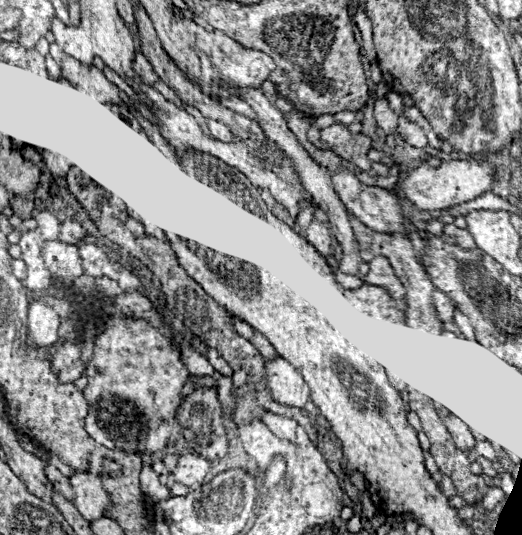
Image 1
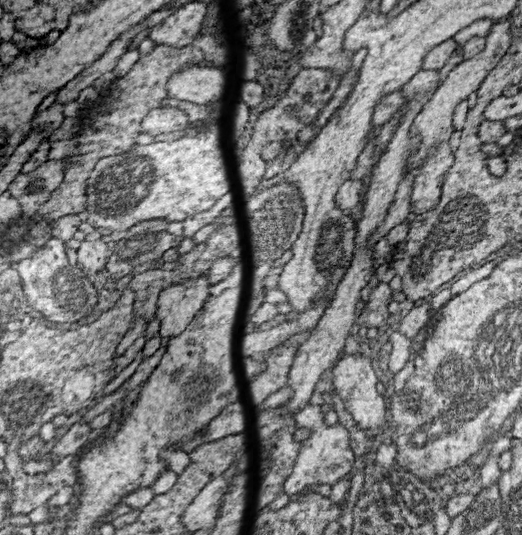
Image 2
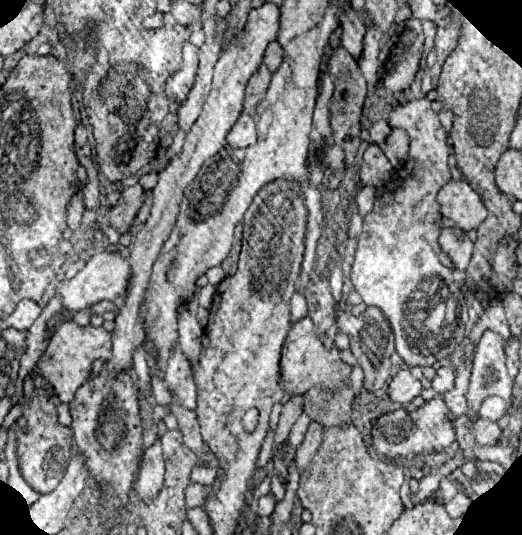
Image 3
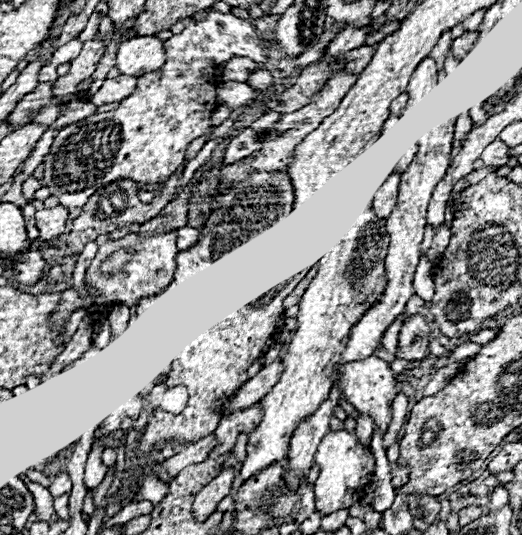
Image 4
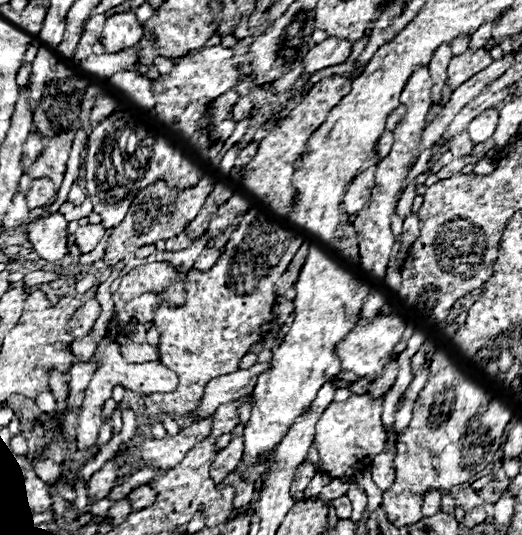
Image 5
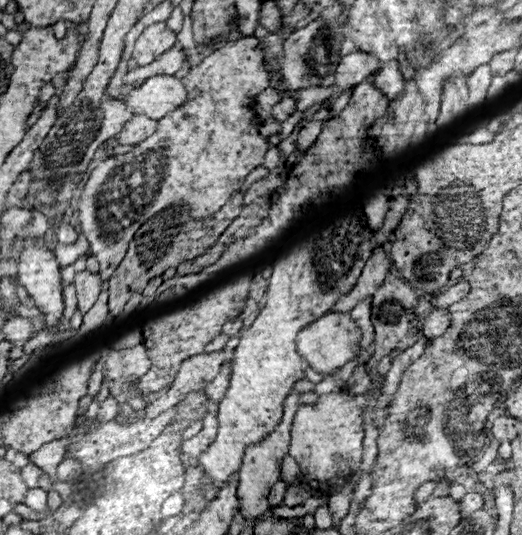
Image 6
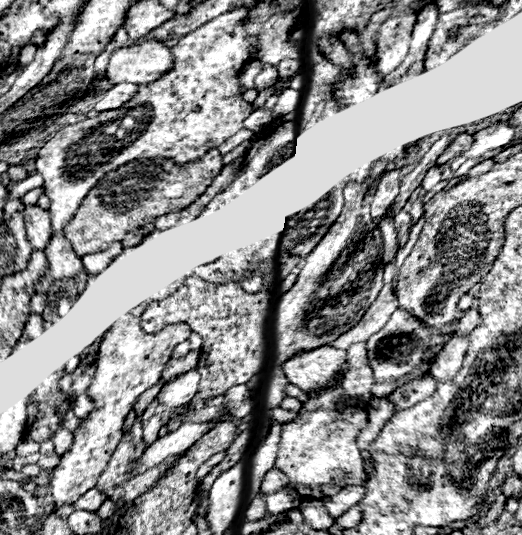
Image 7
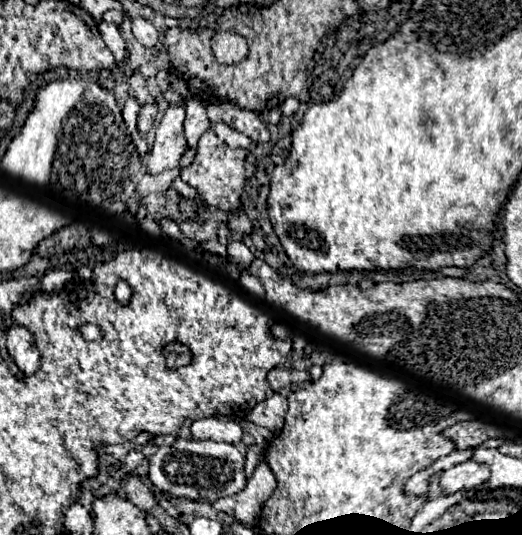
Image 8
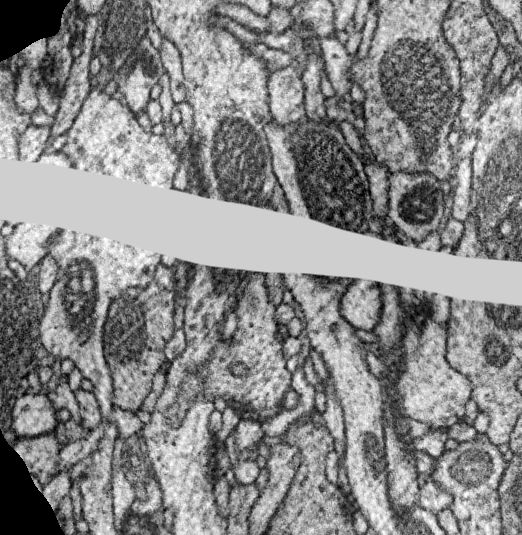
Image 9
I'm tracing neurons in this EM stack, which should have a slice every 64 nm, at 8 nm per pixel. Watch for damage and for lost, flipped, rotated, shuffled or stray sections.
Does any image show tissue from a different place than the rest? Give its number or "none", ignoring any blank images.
8

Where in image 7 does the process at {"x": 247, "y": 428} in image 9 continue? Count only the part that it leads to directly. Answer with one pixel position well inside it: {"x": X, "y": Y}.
{"x": 180, "y": 392}

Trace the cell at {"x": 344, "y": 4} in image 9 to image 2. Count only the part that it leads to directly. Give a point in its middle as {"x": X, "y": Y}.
{"x": 502, "y": 108}

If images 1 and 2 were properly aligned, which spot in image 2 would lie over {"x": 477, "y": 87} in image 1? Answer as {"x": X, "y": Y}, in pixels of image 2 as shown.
{"x": 445, "y": 415}

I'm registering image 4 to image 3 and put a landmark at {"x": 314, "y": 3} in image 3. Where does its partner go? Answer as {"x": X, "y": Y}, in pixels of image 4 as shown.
{"x": 406, "y": 38}

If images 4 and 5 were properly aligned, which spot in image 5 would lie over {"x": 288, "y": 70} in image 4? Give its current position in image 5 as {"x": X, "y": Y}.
{"x": 273, "y": 87}

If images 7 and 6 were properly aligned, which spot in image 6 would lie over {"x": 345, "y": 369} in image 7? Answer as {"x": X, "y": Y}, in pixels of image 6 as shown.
{"x": 351, "y": 336}

